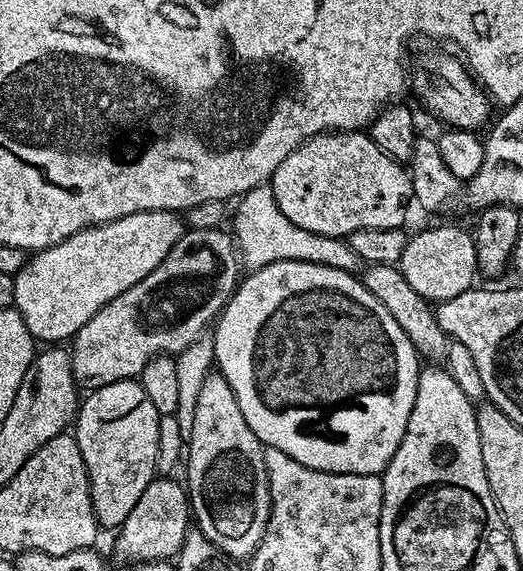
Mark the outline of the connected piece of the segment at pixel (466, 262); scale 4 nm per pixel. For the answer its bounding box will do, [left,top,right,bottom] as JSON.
[398,227,478,304]

